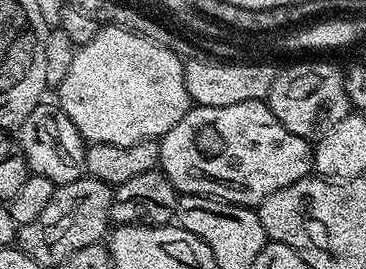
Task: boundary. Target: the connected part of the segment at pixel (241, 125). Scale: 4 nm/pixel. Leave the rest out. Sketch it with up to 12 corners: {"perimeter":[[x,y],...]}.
{"perimeter":[[264,99],[196,105],[159,138],[180,195],[259,203],[313,172]]}

